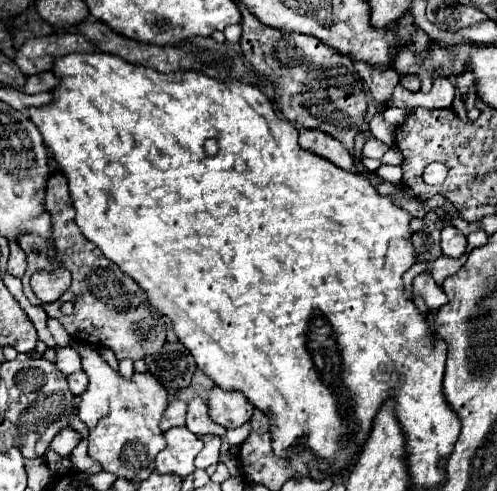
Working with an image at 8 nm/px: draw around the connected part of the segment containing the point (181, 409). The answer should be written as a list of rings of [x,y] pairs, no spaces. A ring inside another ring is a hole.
[[[172,400],[168,410],[164,412],[162,416],[162,422],[160,422],[160,428],[166,432],[174,426],[184,426],[186,422],[186,402],[180,402],[180,400]]]

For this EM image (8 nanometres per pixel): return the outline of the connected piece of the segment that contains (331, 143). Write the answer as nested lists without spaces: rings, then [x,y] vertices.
[[[304,130],[300,134],[300,146],[322,156],[322,158],[326,158],[326,160],[330,160],[330,162],[334,162],[342,170],[350,170],[350,172],[354,170],[352,156],[330,134],[324,134],[320,130]]]

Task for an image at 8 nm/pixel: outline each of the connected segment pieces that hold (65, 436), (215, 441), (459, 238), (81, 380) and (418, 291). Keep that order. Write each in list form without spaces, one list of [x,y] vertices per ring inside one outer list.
[[[64,428],[60,430],[60,434],[56,434],[56,438],[52,440],[50,448],[58,454],[58,456],[70,456],[70,452],[76,448],[76,444],[80,442],[80,434],[74,428]]]
[[[202,436],[202,442],[204,442],[204,448],[202,452],[196,456],[196,468],[208,468],[212,464],[218,464],[218,456],[220,456],[220,444],[222,444],[222,438],[220,436]]]
[[[450,222],[442,230],[442,252],[450,258],[460,258],[466,250],[466,236]]]
[[[76,372],[76,374],[70,374],[68,376],[68,384],[70,384],[70,390],[72,390],[72,394],[82,394],[86,388],[88,388],[88,376],[86,376],[86,372]]]
[[[420,274],[414,278],[414,286],[412,286],[412,294],[424,298],[426,306],[430,310],[438,310],[440,306],[444,306],[448,302],[446,294],[442,292],[442,288],[434,282],[432,274]]]

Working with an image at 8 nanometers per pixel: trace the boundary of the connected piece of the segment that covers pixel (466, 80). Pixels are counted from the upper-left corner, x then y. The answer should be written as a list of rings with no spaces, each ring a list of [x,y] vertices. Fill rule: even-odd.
[[[464,72],[458,80],[456,80],[456,90],[458,90],[458,94],[460,94],[460,100],[466,100],[466,92],[468,92],[468,88],[474,84],[474,78],[472,78],[472,74],[470,72]]]

